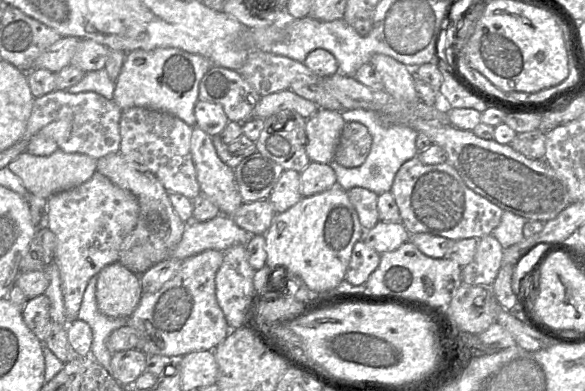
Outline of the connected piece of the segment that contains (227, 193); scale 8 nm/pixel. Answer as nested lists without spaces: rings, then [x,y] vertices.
[[[197,126],[192,130],[190,150],[201,193],[218,206],[221,214],[232,216],[243,204],[234,169],[219,158],[212,137]]]

